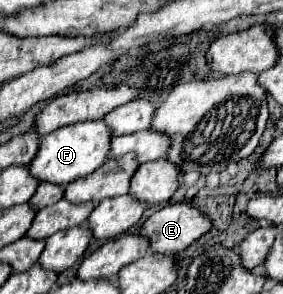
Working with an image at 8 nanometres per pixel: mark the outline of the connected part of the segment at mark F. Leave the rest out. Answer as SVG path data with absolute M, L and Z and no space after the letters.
M104 121L74 123L42 137L38 153L28 165L28 169L32 171L32 177L36 177L38 181L48 181L66 187L68 183L94 173L104 163L108 149L110 149L110 129L104 125Z

